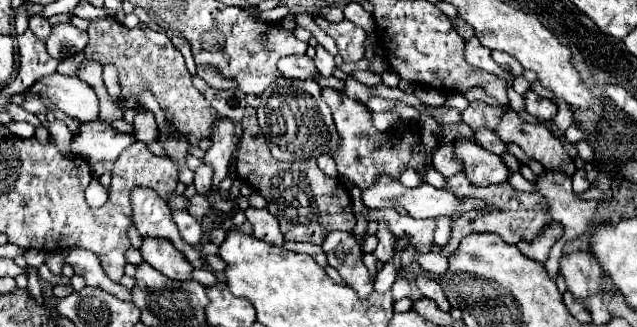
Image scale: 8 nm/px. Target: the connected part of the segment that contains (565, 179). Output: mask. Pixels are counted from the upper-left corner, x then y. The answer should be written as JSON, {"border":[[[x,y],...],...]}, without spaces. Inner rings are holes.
{"border":[[[562,172],[542,174],[538,176],[536,186],[538,192],[548,198],[552,218],[564,226],[566,240],[574,240],[592,226],[600,202],[578,198],[578,194],[572,190],[570,176]]]}

